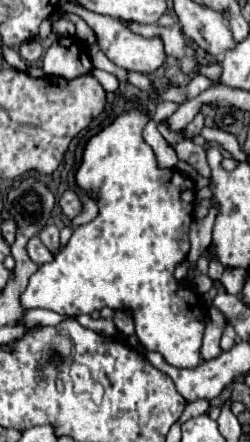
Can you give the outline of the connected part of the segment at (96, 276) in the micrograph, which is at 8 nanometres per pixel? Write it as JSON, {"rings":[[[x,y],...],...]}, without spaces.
{"rings":[[[133,102],[133,106],[125,112],[121,112],[119,116],[115,116],[115,120],[111,124],[107,124],[101,132],[97,132],[95,136],[91,136],[83,148],[83,160],[75,172],[75,184],[85,190],[99,206],[99,214],[83,224],[83,226],[77,226],[73,230],[73,236],[69,240],[69,244],[55,256],[55,260],[51,264],[43,264],[31,278],[29,278],[29,284],[25,288],[25,292],[21,294],[21,306],[23,310],[31,310],[31,308],[45,308],[45,310],[53,310],[61,316],[79,316],[79,314],[91,314],[93,310],[101,310],[103,306],[109,306],[113,310],[133,310],[133,321],[135,325],[135,334],[141,344],[147,348],[147,350],[153,350],[153,352],[159,352],[163,354],[163,358],[171,364],[171,366],[177,366],[177,368],[195,368],[199,362],[201,362],[201,354],[199,354],[199,348],[201,348],[201,338],[203,338],[203,330],[205,330],[205,324],[203,324],[203,312],[201,312],[201,302],[199,302],[199,294],[191,292],[189,288],[181,286],[175,278],[173,278],[173,270],[179,262],[183,262],[187,258],[187,252],[189,252],[189,226],[193,222],[193,200],[195,200],[195,182],[189,178],[189,176],[183,176],[181,172],[177,172],[175,168],[161,168],[157,164],[157,158],[151,150],[149,144],[145,144],[143,140],[143,128],[145,124],[149,122],[149,114],[141,108],[139,102]]]}

